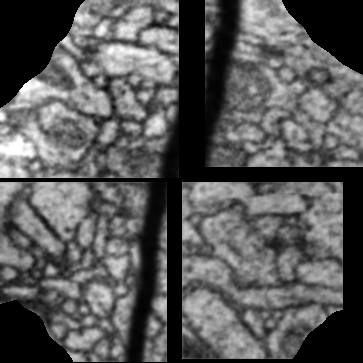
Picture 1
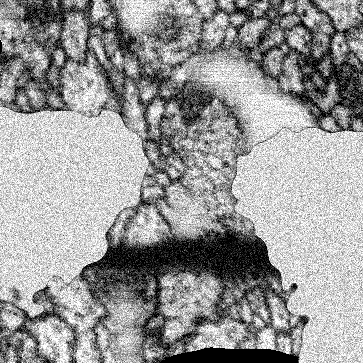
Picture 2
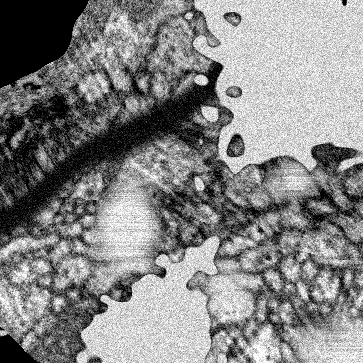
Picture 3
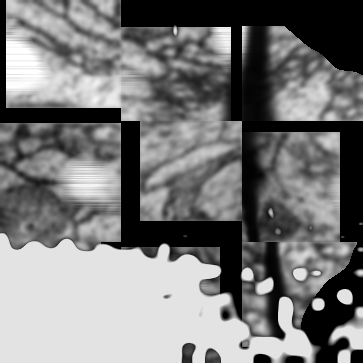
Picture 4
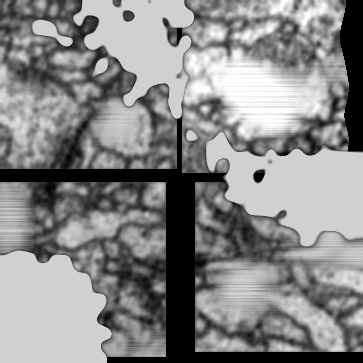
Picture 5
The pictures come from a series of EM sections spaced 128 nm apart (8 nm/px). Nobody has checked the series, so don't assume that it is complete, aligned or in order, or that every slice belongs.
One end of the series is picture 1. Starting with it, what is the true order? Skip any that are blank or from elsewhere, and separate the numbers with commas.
1, 3, 2, 4, 5

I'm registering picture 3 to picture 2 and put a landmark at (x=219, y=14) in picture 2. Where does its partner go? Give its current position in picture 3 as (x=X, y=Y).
(x=79, y=280)

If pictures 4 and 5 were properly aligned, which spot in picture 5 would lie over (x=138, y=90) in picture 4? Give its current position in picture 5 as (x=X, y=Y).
(x=210, y=270)

